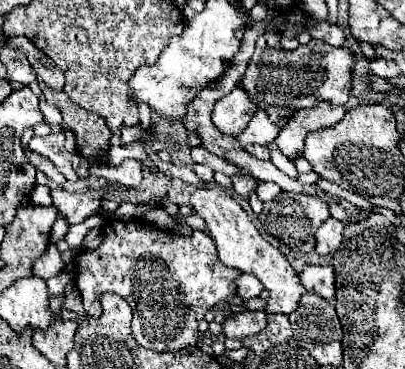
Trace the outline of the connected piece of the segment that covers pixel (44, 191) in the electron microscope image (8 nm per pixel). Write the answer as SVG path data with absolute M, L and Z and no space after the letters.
M37 185L31 193L33 205L51 205L51 189L47 185Z

